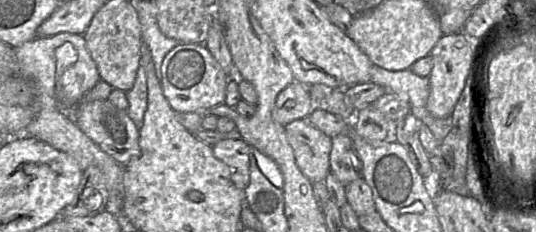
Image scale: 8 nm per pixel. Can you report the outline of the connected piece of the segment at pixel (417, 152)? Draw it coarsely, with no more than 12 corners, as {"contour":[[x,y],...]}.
{"contour":[[409,113],[395,123],[396,142],[423,177],[433,168],[419,139],[423,122]]}

